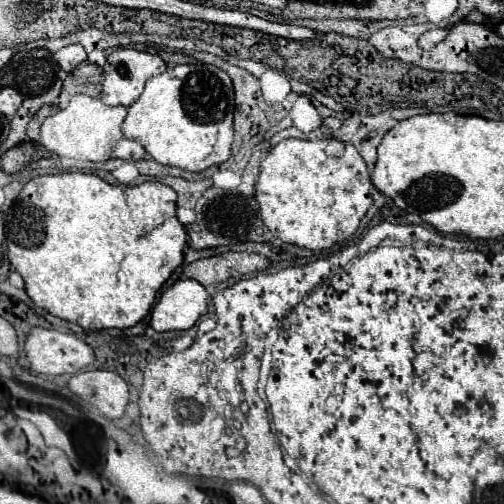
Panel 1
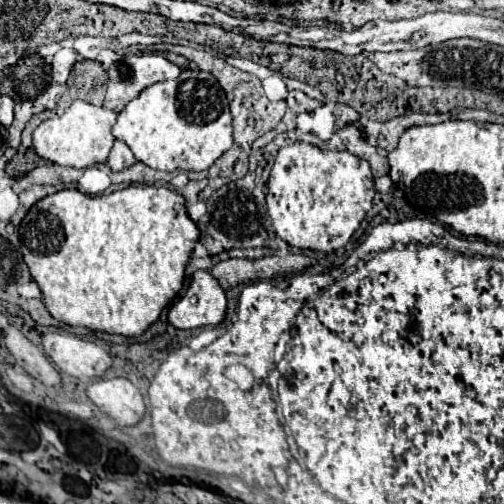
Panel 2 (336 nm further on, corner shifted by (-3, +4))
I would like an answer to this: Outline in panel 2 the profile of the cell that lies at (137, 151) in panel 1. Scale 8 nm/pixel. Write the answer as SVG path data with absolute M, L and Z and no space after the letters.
M116 140L114 146L112 146L112 150L110 150L108 162L106 162L106 164L112 168L112 172L120 172L120 170L132 166L134 162L136 162L136 158L134 158L134 154L130 152L130 148L128 148L126 144L122 144L120 140Z

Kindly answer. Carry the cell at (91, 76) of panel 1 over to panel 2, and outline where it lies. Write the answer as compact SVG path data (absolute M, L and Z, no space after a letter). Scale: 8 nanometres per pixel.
M78 60L66 84L70 100L84 100L94 106L102 106L108 84L108 72L96 60Z

